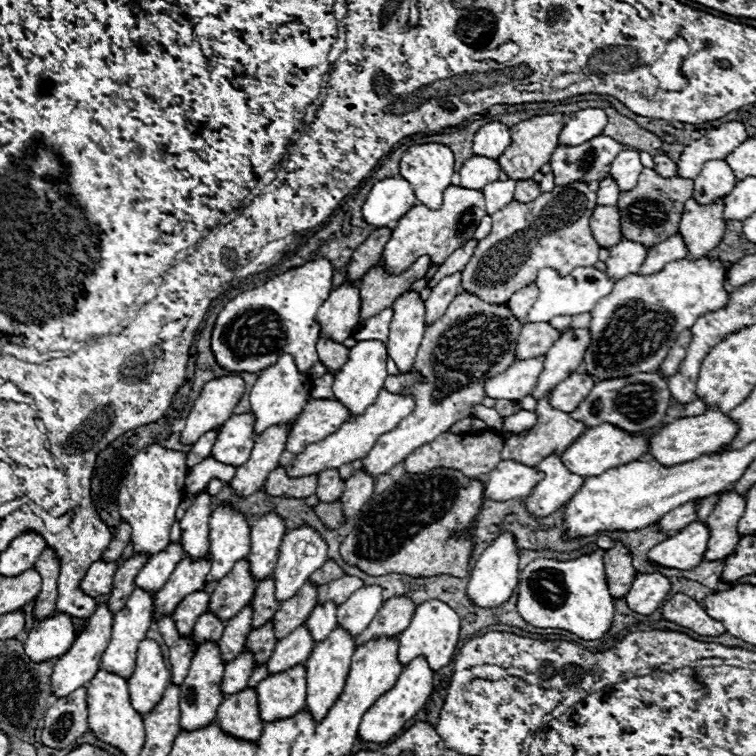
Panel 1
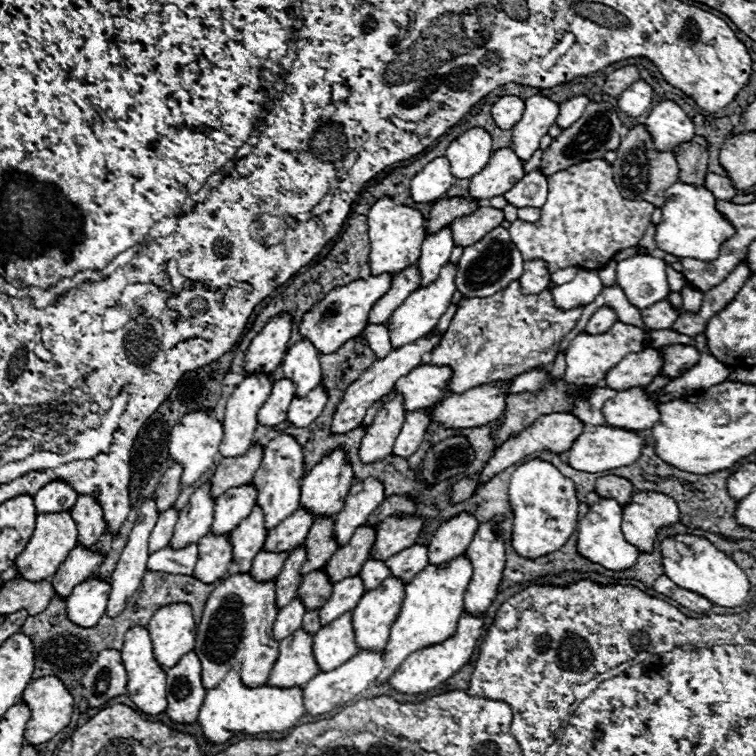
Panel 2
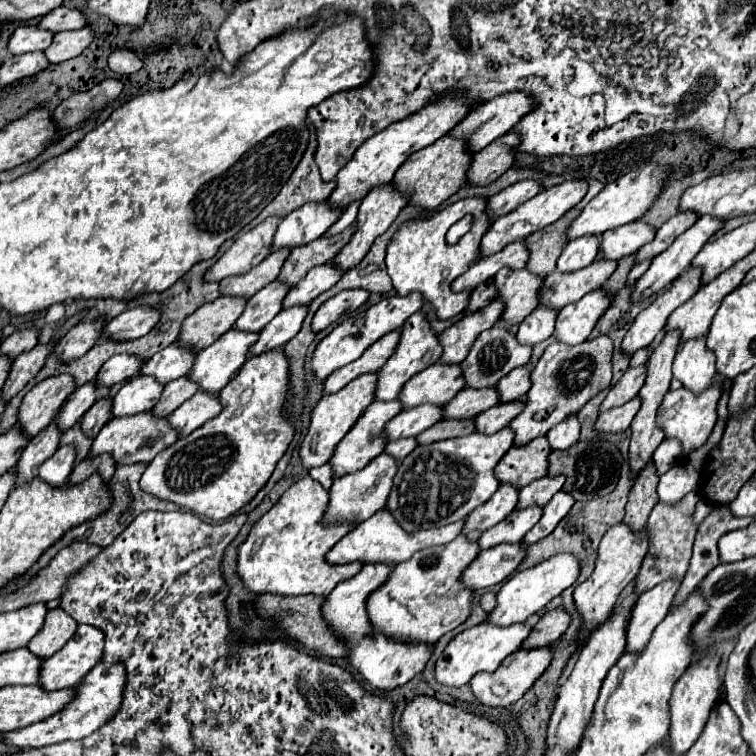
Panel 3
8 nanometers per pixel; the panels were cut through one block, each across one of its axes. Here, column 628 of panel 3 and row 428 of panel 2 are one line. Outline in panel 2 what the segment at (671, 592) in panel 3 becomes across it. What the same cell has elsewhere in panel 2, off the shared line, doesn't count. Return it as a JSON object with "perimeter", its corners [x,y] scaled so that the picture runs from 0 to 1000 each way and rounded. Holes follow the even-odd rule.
{"perimeter":[[[833,513],[817,519],[796,537],[796,548],[804,563],[852,571],[870,558],[870,534],[860,529],[849,513]]]}

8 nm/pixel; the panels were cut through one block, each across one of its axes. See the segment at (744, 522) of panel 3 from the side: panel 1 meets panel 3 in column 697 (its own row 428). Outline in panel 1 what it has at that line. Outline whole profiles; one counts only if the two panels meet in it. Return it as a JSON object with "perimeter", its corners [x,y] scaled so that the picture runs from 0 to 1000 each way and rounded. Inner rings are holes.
{"perimeter":[[[720,524],[712,537],[709,537],[709,548],[712,548],[712,558],[706,561],[704,571],[698,577],[677,577],[675,582],[669,582],[667,593],[664,593],[664,608],[685,608],[690,614],[701,614],[701,616],[709,616],[712,611],[720,608],[722,601],[730,601],[733,595],[743,598],[749,595],[778,563],[770,561],[769,557],[754,553],[749,545],[741,545],[735,540],[728,537],[728,526]]]}

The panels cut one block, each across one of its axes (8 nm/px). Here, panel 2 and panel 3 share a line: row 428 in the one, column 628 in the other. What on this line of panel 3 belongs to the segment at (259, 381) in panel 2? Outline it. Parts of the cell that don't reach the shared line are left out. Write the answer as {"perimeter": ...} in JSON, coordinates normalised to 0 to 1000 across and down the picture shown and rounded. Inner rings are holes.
{"perimeter":[[[841,291],[825,296],[823,302],[812,302],[799,307],[796,312],[796,333],[804,344],[820,344],[831,336],[841,336],[852,323],[862,320],[868,312],[868,302],[860,296]]]}

